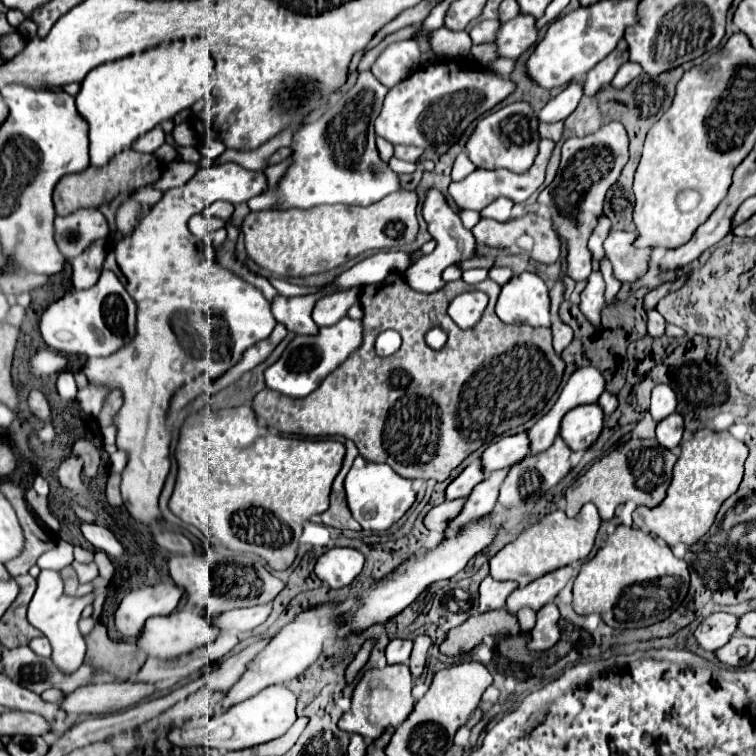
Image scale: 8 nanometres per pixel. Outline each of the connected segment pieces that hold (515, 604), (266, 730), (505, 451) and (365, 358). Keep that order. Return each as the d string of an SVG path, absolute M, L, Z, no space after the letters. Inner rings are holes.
M562 567L560 571L552 571L540 579L534 579L532 583L528 583L522 589L516 589L508 601L506 601L506 609L516 613L520 607L530 607L534 611L538 611L540 607L544 607L546 603L552 603L556 599L556 595L562 591L562 587L568 583L572 573L572 567Z
M272 685L258 695L230 707L220 717L194 719L178 729L174 729L168 739L178 747L212 747L218 751L240 751L256 747L258 743L268 743L284 735L296 721L296 695L282 685Z
M516 433L516 435L506 435L498 441L494 441L484 453L482 453L482 467L484 473L490 475L498 469L512 467L514 463L522 461L530 451L530 439L528 433Z
M390 273L382 283L372 285L372 287L364 287L362 293L360 293L360 305L362 305L362 311L364 311L364 345L358 347L336 371L332 371L332 375L328 375L328 377L324 379L324 383L322 383L312 395L308 395L308 397L292 399L292 397L274 393L274 391L270 391L270 389L260 391L260 393L254 397L254 403L252 403L252 407L254 407L256 415L258 415L258 421L260 421L262 425L268 425L268 427L278 429L278 431L284 433L284 435L300 435L300 437L334 437L334 435L340 435L340 437L344 437L344 439L352 439L364 459L374 461L374 463L388 463L398 475L402 475L402 477L406 477L406 479L446 481L446 479L450 477L450 473L452 473L470 453L474 453L476 449L492 443L492 441L494 441L496 437L500 437L502 433L506 433L506 431L510 431L510 429L514 429L514 427L520 427L520 425L524 425L526 421L530 421L534 415L538 415L538 413L546 407L548 399L556 393L556 389L558 389L558 385L560 385L560 381L562 381L564 361L562 361L562 359L554 353L554 349L552 349L552 331L550 331L550 329L544 329L544 327L506 325L506 323L502 323L502 321L498 319L498 315L494 313L494 305L496 305L498 295L500 295L500 285L498 285L498 283L492 283L492 279L486 279L486 281L478 283L478 285L468 285L468 283L464 283L462 279L458 279L458 281L446 283L446 285L444 285L440 291L436 291L436 293L418 293L418 291L414 291L414 289L406 283L406 279L404 279L400 273ZM466 291L484 291L484 293L490 297L490 303L488 303L488 307L486 307L480 323L478 323L476 327L464 331L464 329L460 329L460 327L448 317L446 307L448 307L448 303L450 303L456 295L466 293ZM430 327L442 327L442 329L448 333L448 343L446 343L444 349L432 351L430 347L426 347L426 343L424 343L424 333L426 333ZM386 329L394 329L394 331L398 331L398 333L402 335L402 347L398 349L398 353L394 353L394 355L390 355L390 357L378 357L376 351L374 351L374 339L376 339L382 331L386 331Z

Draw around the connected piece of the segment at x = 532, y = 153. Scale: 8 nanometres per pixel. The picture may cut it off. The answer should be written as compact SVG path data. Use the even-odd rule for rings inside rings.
M510 103L486 117L482 117L472 131L468 143L466 143L466 153L470 161L480 167L480 169L510 169L510 171L526 171L536 157L538 149L538 119L528 103Z

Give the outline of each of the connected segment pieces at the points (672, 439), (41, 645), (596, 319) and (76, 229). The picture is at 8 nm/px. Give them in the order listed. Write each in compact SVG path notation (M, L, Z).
M672 413L668 415L664 421L658 423L656 427L656 439L662 447L674 449L678 447L680 439L682 439L682 431L684 431L684 421L680 413Z
M46 637L32 639L28 647L30 647L34 653L42 655L42 657L50 657L50 655L52 655L52 647L50 647L50 643L48 643L48 639L46 639Z
M594 271L588 277L586 289L582 291L580 309L592 325L598 325L600 323L600 311L604 305L606 305L606 301L604 301L604 279L602 279L600 271Z
M78 209L74 215L54 219L54 239L68 259L84 253L94 241L108 237L108 223L98 209Z

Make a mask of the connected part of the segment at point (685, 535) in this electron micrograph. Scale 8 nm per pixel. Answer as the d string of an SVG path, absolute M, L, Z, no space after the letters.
M698 429L692 439L680 445L680 457L674 465L666 499L652 509L638 507L632 513L634 525L658 535L668 545L676 545L678 541L694 545L702 535L708 533L722 503L738 491L746 459L748 447L734 439L728 431L716 433L712 429Z

